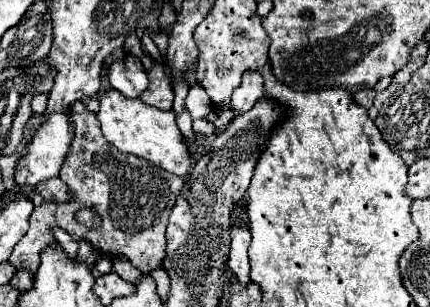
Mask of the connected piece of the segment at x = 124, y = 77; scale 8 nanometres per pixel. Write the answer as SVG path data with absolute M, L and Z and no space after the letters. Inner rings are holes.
M125 55L123 59L115 59L107 71L109 83L113 89L121 91L125 97L139 97L147 89L147 73L139 57Z

